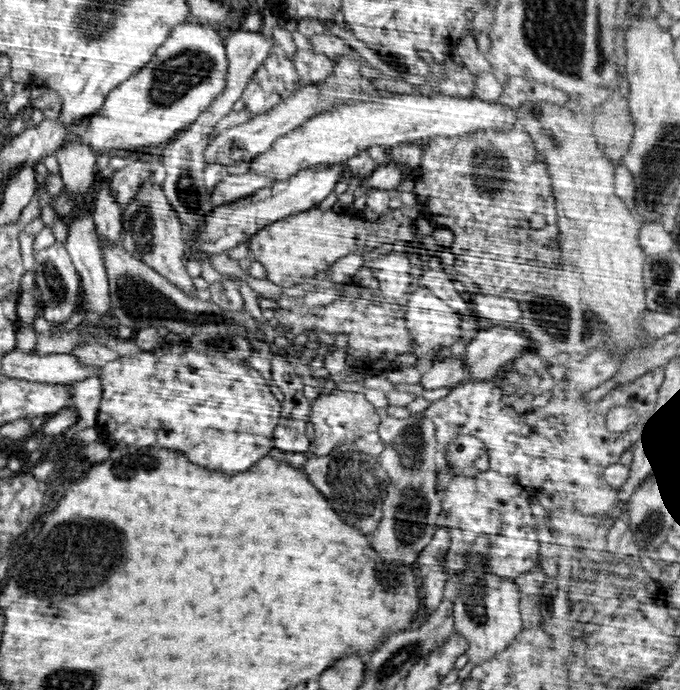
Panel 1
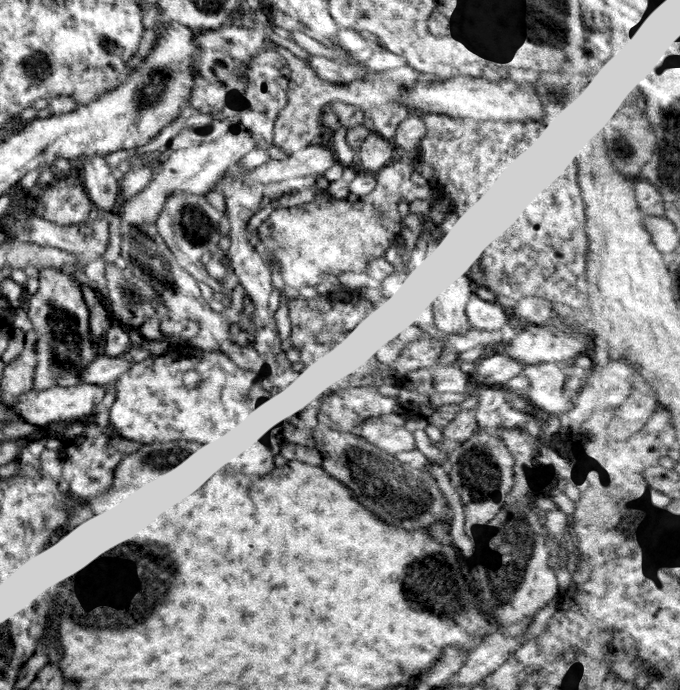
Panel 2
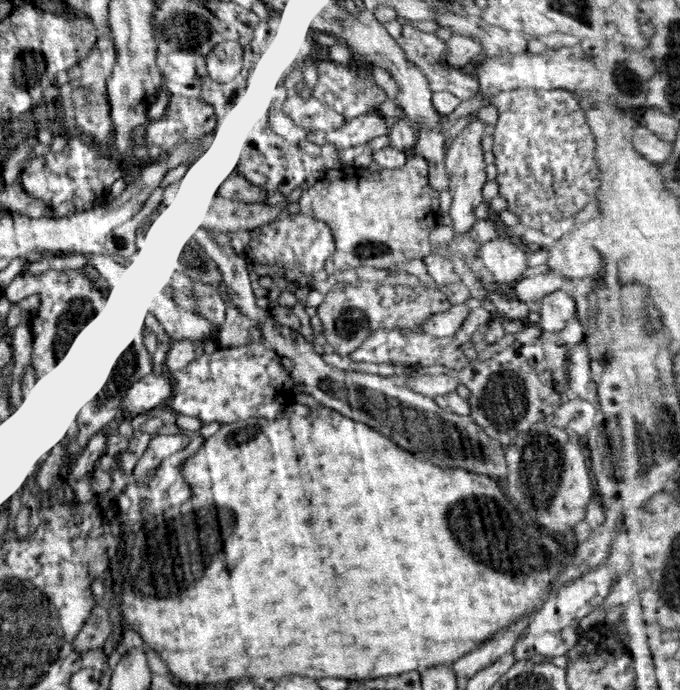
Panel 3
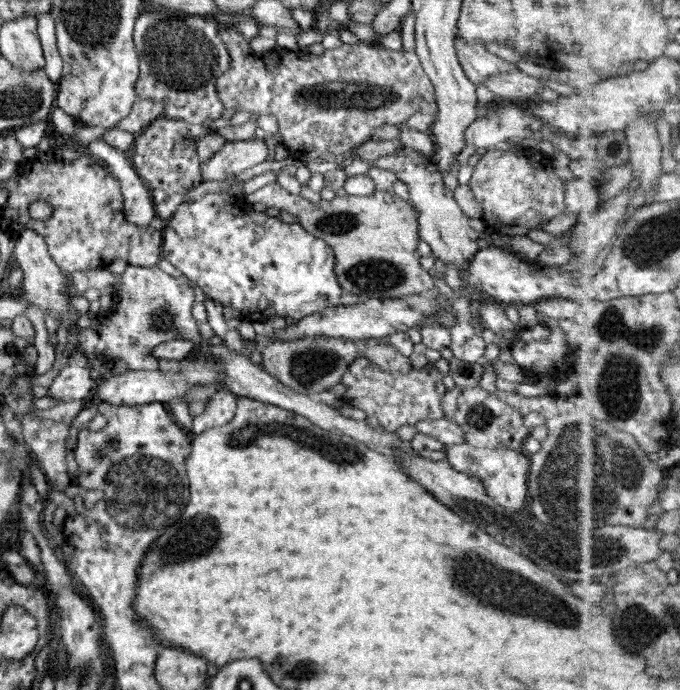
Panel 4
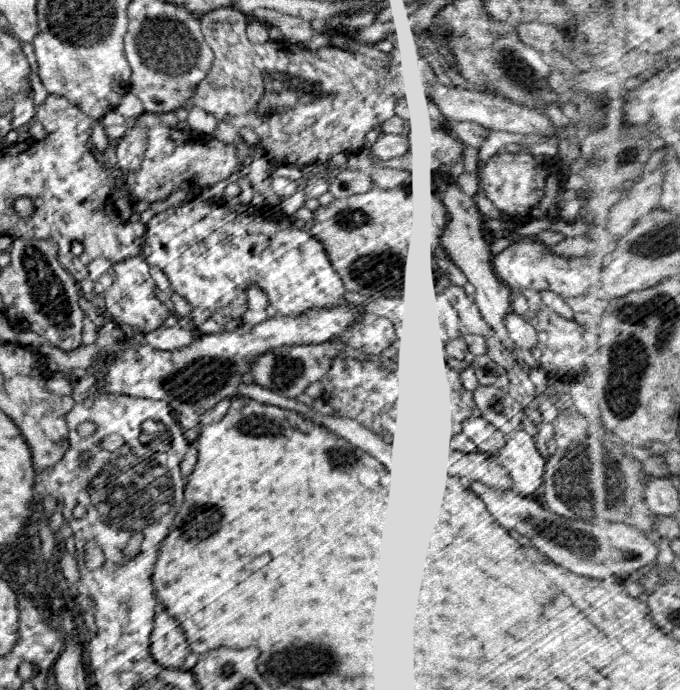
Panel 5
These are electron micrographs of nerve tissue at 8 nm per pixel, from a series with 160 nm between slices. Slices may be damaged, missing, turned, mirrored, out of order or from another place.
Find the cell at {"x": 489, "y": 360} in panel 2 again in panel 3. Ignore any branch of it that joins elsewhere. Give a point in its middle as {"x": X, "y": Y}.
{"x": 531, "y": 289}

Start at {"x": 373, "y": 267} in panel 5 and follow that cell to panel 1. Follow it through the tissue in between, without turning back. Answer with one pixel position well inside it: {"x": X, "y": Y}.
{"x": 298, "y": 248}

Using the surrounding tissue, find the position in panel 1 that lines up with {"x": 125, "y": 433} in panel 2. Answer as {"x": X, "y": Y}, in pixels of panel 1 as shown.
{"x": 120, "y": 430}

